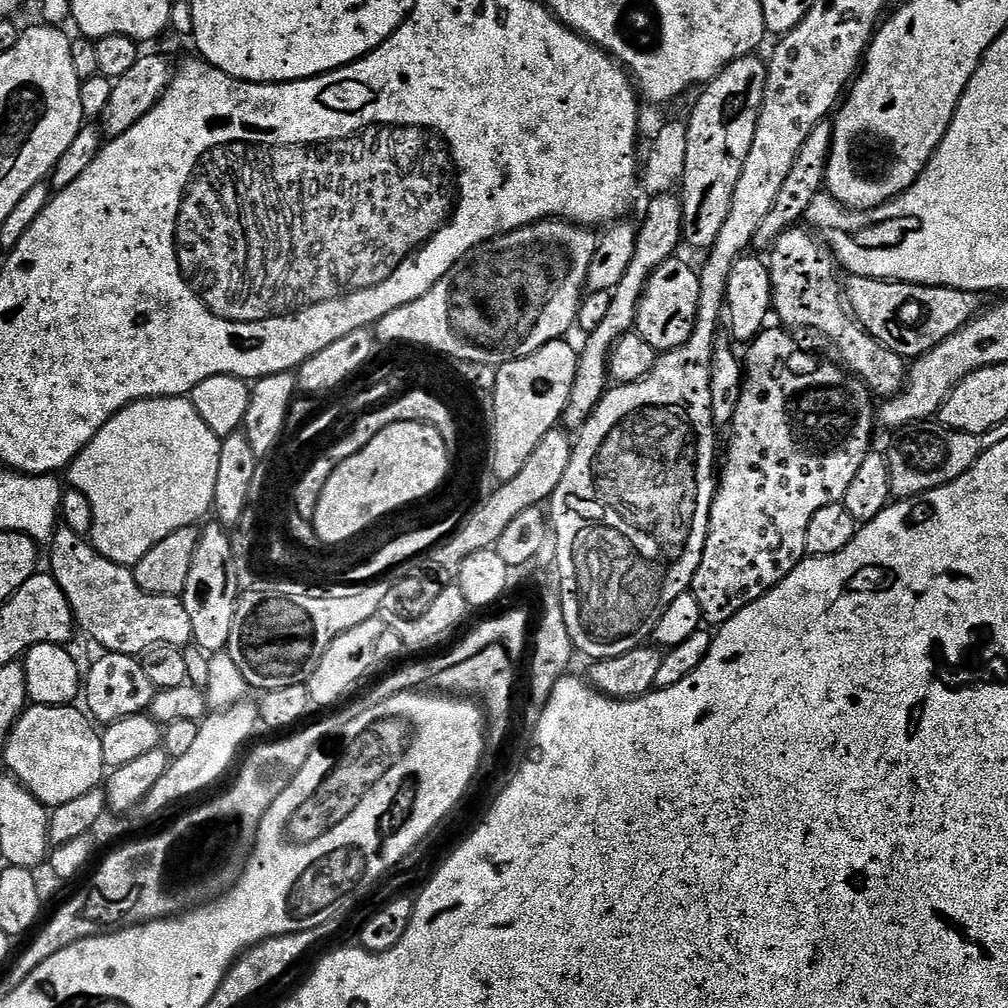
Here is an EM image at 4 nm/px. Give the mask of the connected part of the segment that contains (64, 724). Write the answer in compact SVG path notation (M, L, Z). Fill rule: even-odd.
M38 704L25 708L24 713L16 719L16 724L12 727L12 733L6 742L6 750L2 754L2 760L8 767L5 769L20 781L23 788L34 794L38 802L42 802L49 809L62 806L73 798L80 797L81 794L101 787L106 780L100 732L81 709L80 712L76 706L52 708L48 704Z

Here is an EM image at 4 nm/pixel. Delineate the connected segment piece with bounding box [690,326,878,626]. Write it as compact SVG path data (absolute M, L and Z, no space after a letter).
M775 326L765 327L764 331L751 341L748 352L748 360L743 361L744 383L740 389L740 401L736 404L736 409L730 421L732 427L732 437L728 440L728 461L723 461L722 467L718 472L718 487L716 497L712 500L710 506L710 522L708 523L708 533L706 534L706 546L702 550L702 562L698 562L698 570L692 579L690 591L698 602L702 610L705 621L710 625L719 626L725 624L734 614L738 614L746 606L750 606L758 598L762 598L771 588L777 588L780 583L794 571L805 559L808 547L806 546L806 526L810 526L810 518L822 506L841 503L850 490L850 482L854 482L854 474L858 474L858 466L867 458L869 452L873 451L872 444L872 427L878 424L878 408L872 405L874 393L865 384L859 376L845 370L839 363L836 364L819 364L814 357L808 352L803 352L796 345L796 340L791 331L783 327Z

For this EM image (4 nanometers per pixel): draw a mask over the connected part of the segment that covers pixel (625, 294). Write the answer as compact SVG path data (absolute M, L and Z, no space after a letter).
M660 194L648 204L648 214L644 226L639 229L636 249L630 261L629 269L623 274L622 280L616 288L611 291L612 301L610 311L606 318L598 326L598 330L587 333L584 349L581 347L578 352L578 359L575 363L576 374L574 386L570 390L570 402L566 406L562 417L562 424L565 429L578 430L590 418L592 411L598 406L598 402L610 384L608 374L608 355L612 353L612 347L619 342L627 332L633 331L636 327L636 315L642 294L658 266L662 262L673 259L684 240L684 201L676 194Z

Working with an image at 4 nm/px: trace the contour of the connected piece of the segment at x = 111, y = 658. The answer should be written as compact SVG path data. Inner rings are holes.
M104 652L92 661L90 676L82 684L82 700L88 703L87 715L97 725L107 726L122 718L147 713L157 691L150 682L143 663L137 657L117 652Z

